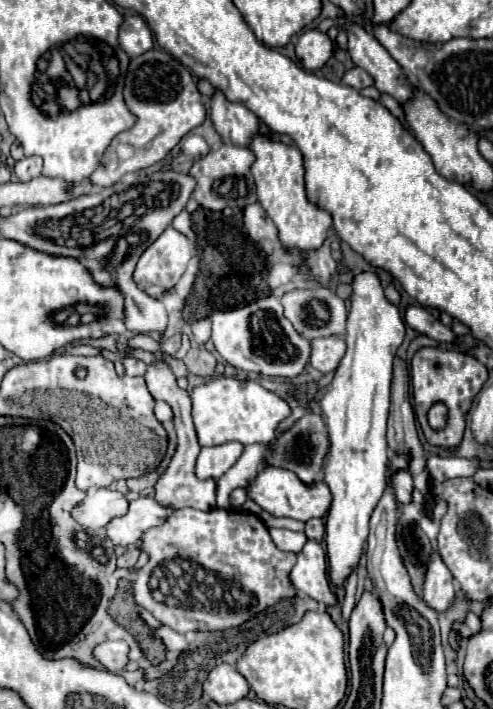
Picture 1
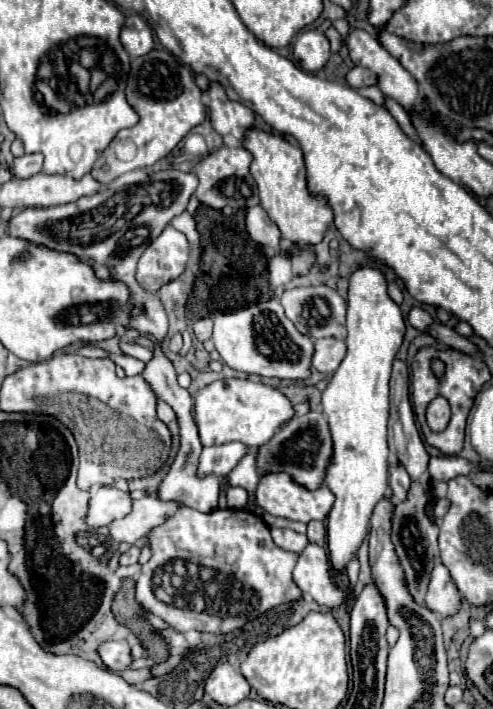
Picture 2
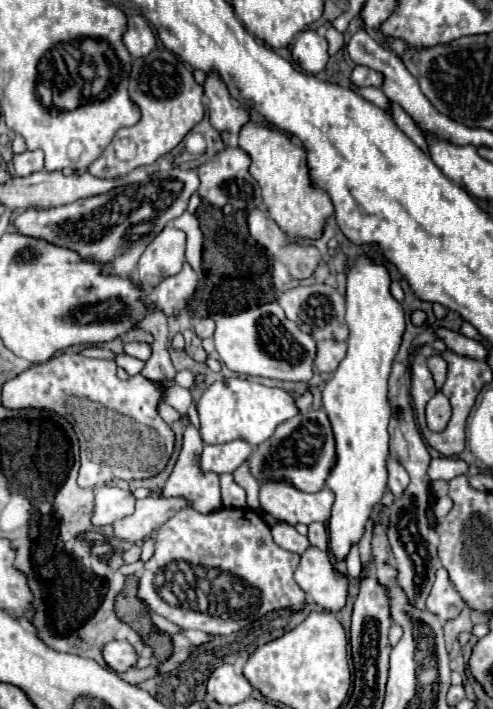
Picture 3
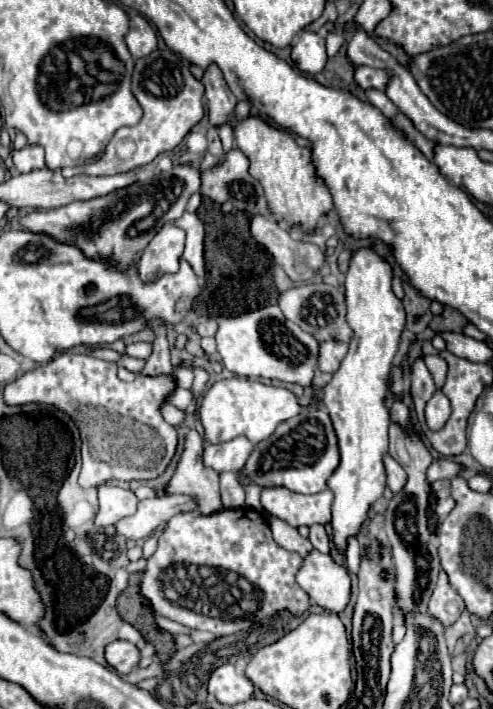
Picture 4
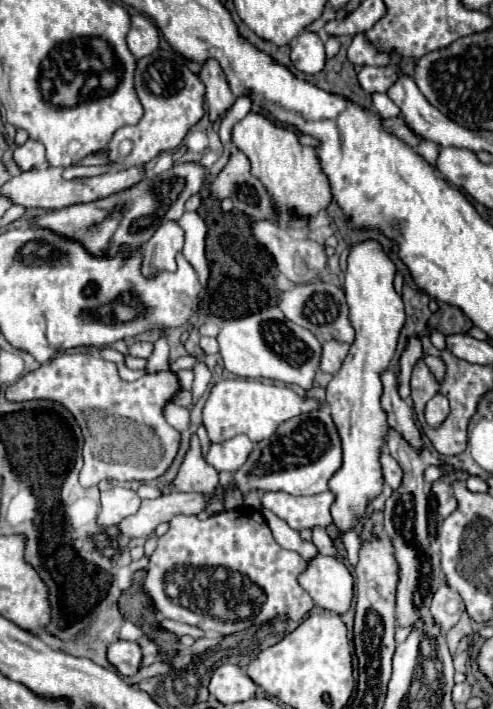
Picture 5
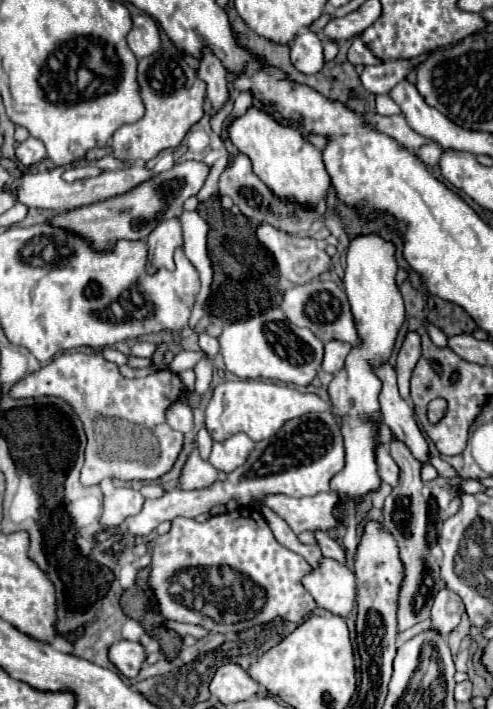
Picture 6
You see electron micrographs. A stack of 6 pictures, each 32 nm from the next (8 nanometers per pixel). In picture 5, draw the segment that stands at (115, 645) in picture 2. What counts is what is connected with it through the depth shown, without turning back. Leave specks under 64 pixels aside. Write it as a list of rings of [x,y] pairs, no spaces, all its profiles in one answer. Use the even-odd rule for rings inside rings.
[[[118,640],[108,646],[108,660],[122,676],[134,676],[142,664],[142,648],[136,642]]]

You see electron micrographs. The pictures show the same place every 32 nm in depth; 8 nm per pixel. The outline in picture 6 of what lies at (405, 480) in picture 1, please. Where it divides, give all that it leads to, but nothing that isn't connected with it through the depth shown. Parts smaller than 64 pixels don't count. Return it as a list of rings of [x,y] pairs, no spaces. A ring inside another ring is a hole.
[[[378,444],[376,446],[376,464],[378,464],[378,472],[380,472],[380,478],[384,482],[388,482],[390,486],[396,486],[396,480],[398,480],[398,466],[396,462],[392,460],[388,448],[384,444]]]

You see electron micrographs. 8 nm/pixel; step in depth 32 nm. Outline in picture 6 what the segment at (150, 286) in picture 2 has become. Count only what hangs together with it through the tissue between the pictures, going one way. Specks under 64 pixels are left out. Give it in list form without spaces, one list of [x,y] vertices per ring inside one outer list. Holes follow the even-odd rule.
[[[178,218],[160,220],[160,224],[156,224],[156,228],[148,234],[146,242],[150,248],[150,256],[148,256],[148,264],[152,266],[150,270],[158,270],[158,268],[172,270],[174,268],[172,254],[178,246],[182,246],[180,220]]]

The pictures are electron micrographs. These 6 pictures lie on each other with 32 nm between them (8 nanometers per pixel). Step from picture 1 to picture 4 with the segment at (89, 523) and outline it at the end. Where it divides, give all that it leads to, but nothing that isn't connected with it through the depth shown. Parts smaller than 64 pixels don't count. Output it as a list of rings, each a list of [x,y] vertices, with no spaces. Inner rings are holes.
[[[100,486],[98,488],[100,510],[96,514],[96,526],[112,526],[118,520],[136,512],[138,498],[132,490],[124,490],[118,486]]]

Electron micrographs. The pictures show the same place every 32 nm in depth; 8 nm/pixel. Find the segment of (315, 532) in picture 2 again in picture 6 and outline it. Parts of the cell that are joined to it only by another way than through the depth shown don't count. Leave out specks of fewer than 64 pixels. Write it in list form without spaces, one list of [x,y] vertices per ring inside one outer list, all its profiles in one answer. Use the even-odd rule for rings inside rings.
[[[316,532],[316,540],[318,540],[318,546],[322,548],[326,558],[332,558],[338,564],[346,566],[346,550],[338,542],[334,542],[326,532]]]

